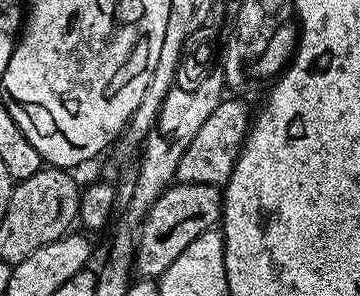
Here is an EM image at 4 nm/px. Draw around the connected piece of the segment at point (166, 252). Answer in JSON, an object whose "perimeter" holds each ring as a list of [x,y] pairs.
{"perimeter":[[[176,183],[152,204],[136,237],[134,269],[141,278],[159,279],[161,275],[206,231],[217,228],[224,216],[224,194],[221,186],[206,183]]]}

